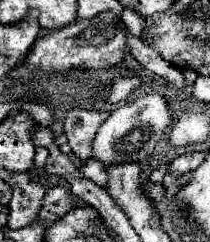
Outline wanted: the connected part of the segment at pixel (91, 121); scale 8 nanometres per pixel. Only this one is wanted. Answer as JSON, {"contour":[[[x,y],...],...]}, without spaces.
{"contour":[[[72,109],[64,117],[64,133],[68,135],[72,153],[84,163],[90,161],[90,145],[94,143],[94,133],[102,121],[106,121],[106,113],[86,109]]]}

